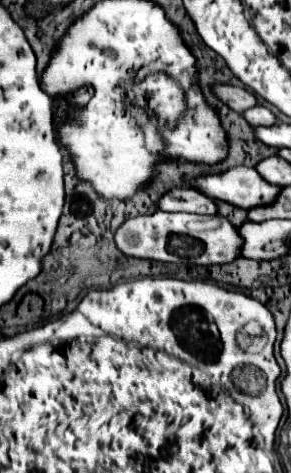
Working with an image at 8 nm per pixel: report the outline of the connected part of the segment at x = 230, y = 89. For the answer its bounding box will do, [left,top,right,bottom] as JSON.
[211,84,257,112]

